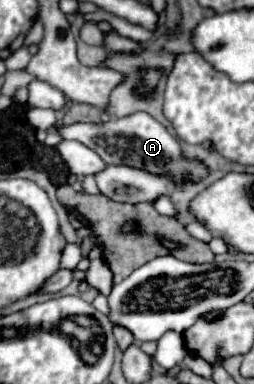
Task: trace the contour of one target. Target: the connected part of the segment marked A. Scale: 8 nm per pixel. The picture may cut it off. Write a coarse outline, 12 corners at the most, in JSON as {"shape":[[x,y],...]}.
{"shape":[[144,112],[62,126],[66,140],[106,164],[166,176],[172,186],[210,174]]}

